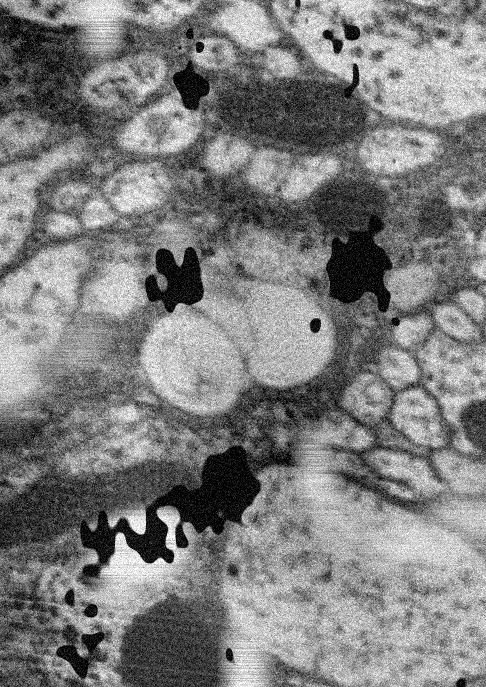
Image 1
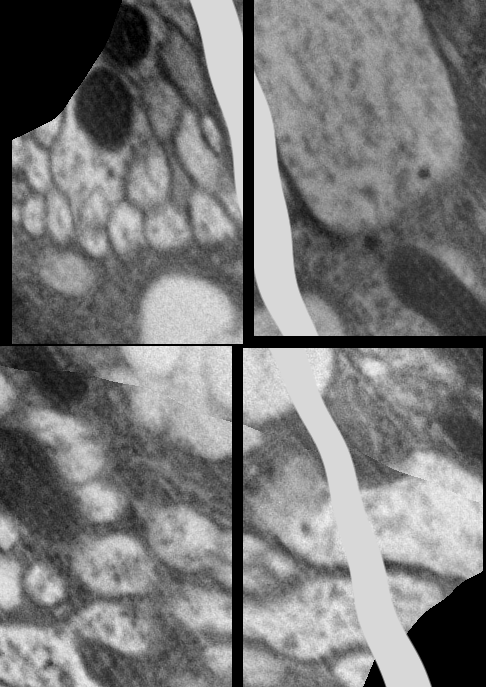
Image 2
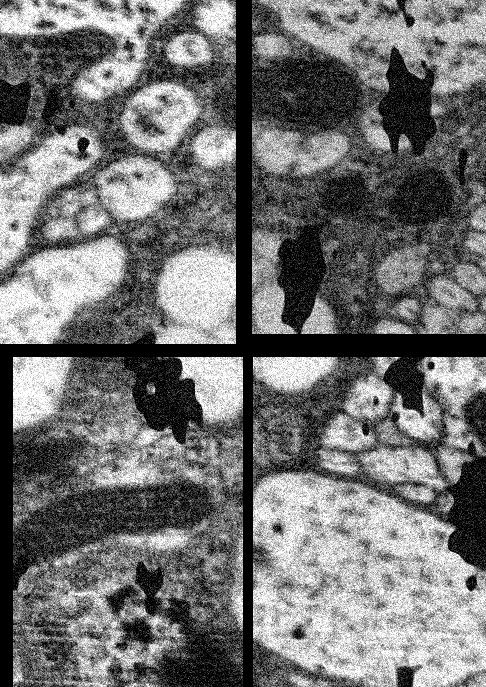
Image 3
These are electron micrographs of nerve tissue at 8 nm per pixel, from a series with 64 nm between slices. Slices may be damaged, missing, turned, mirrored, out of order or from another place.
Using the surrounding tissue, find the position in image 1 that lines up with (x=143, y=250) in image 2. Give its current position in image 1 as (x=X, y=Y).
(x=362, y=362)

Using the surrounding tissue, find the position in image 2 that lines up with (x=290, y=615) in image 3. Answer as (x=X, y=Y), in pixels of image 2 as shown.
(x=423, y=126)

